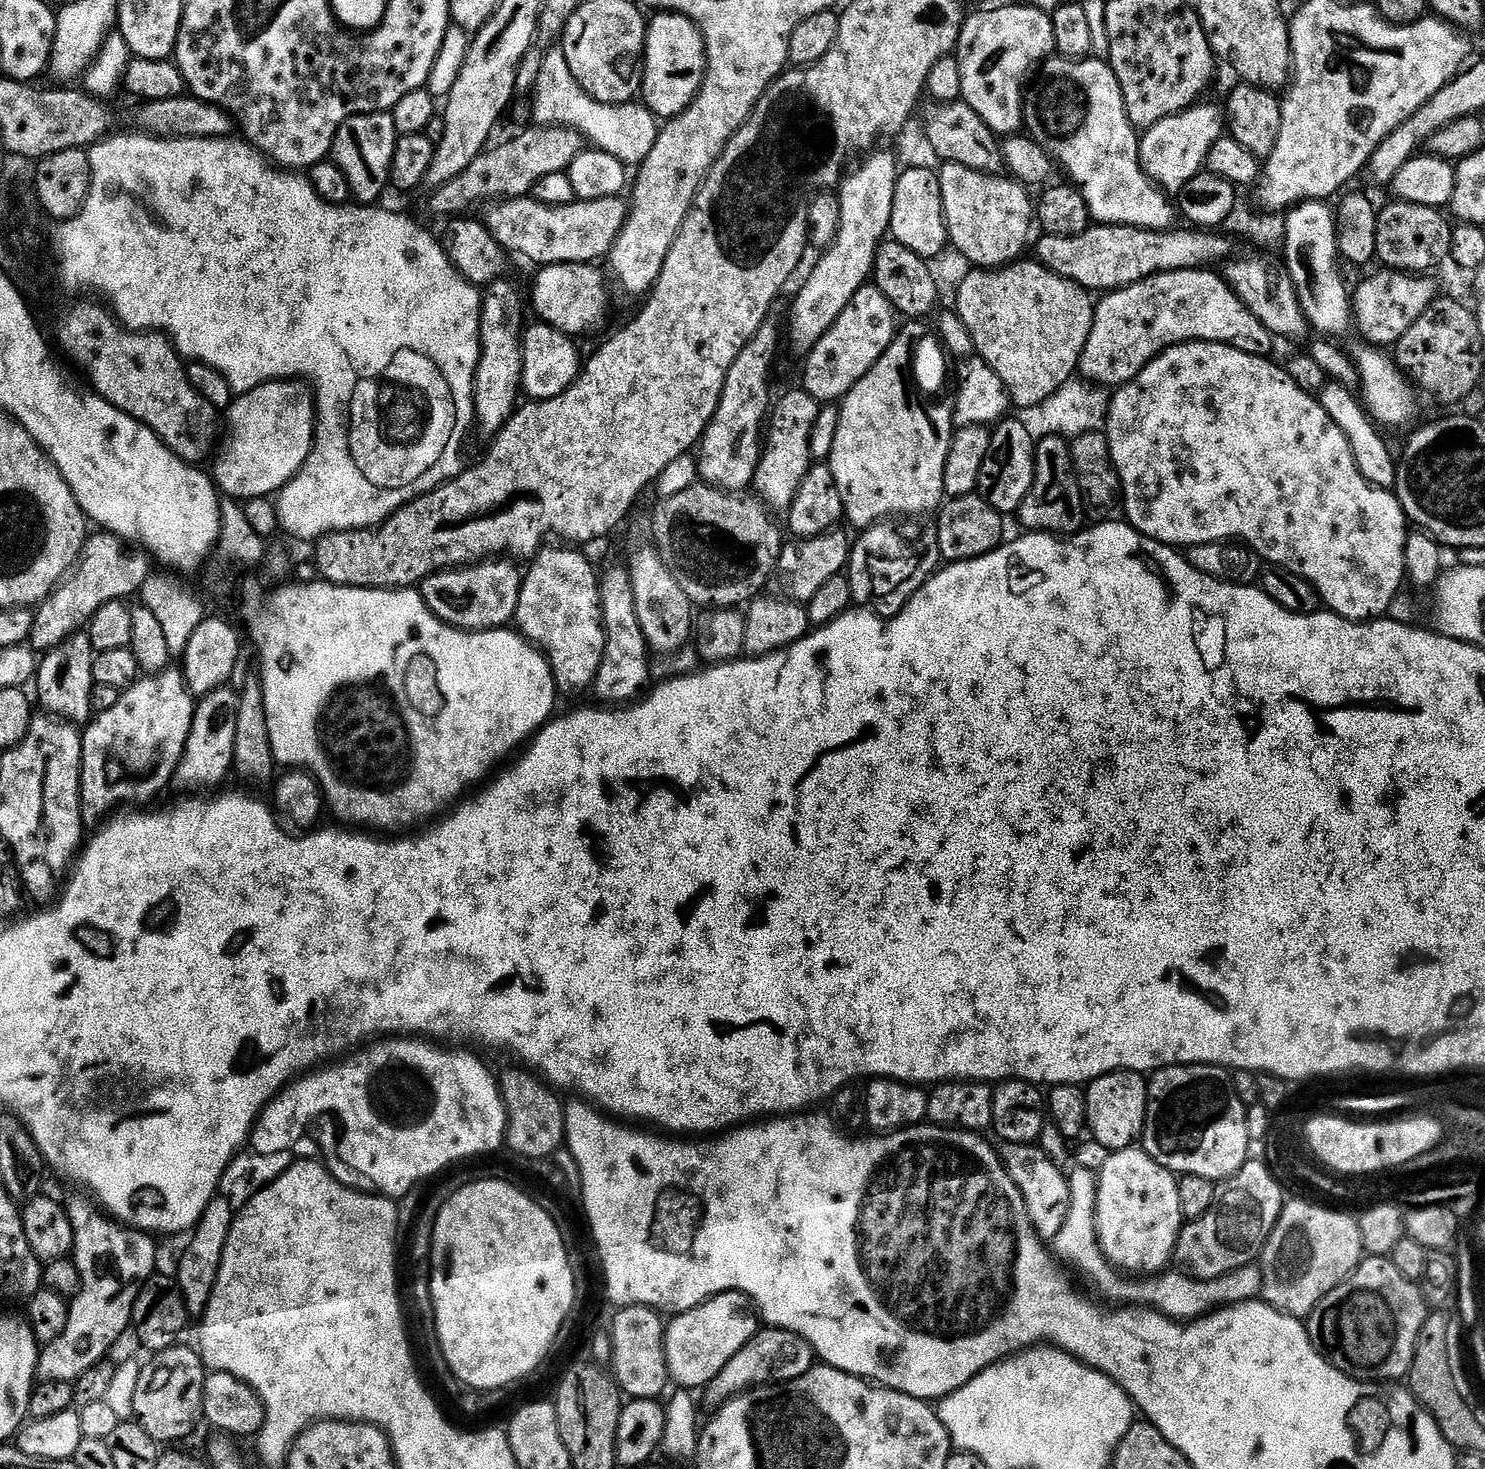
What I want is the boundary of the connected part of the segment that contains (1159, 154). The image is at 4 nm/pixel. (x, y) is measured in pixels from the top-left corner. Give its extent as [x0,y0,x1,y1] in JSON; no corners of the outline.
[1140,106,1222,194]

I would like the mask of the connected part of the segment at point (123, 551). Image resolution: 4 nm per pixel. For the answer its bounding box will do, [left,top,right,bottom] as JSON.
[30,530,150,654]

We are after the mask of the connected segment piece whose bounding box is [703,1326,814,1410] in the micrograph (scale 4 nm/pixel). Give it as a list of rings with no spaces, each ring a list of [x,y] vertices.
[[[765,1327],[756,1333],[756,1337],[715,1376],[703,1393],[704,1404],[713,1410],[720,1410],[729,1400],[735,1400],[749,1391],[748,1387],[756,1388],[759,1384],[787,1385],[789,1382],[804,1376],[814,1366],[812,1347],[797,1332],[787,1332],[781,1328]]]

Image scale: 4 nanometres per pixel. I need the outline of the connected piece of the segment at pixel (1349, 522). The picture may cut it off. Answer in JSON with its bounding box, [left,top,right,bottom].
[1106,340,1410,622]

